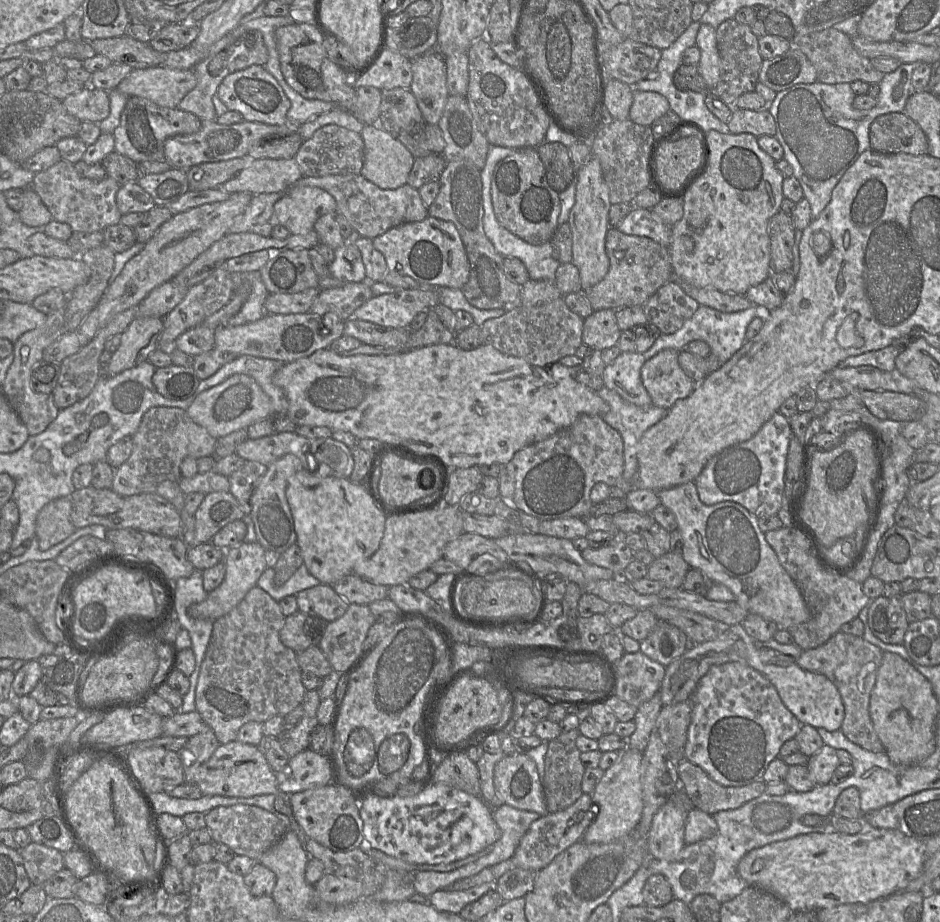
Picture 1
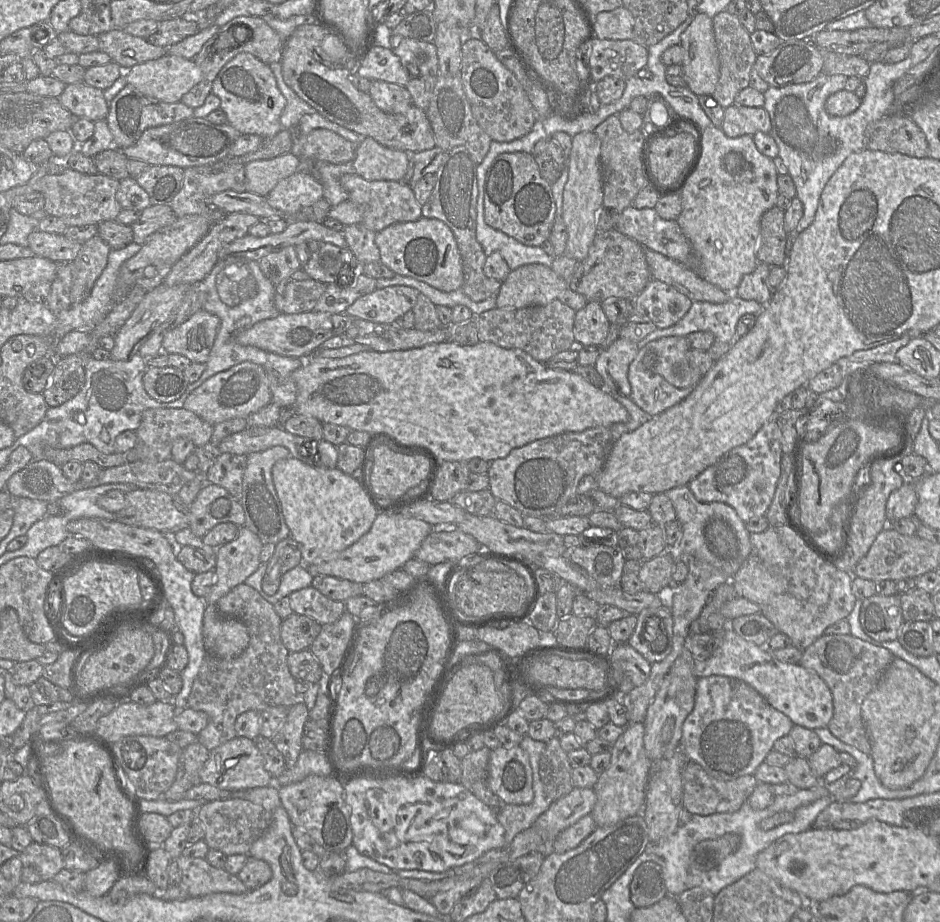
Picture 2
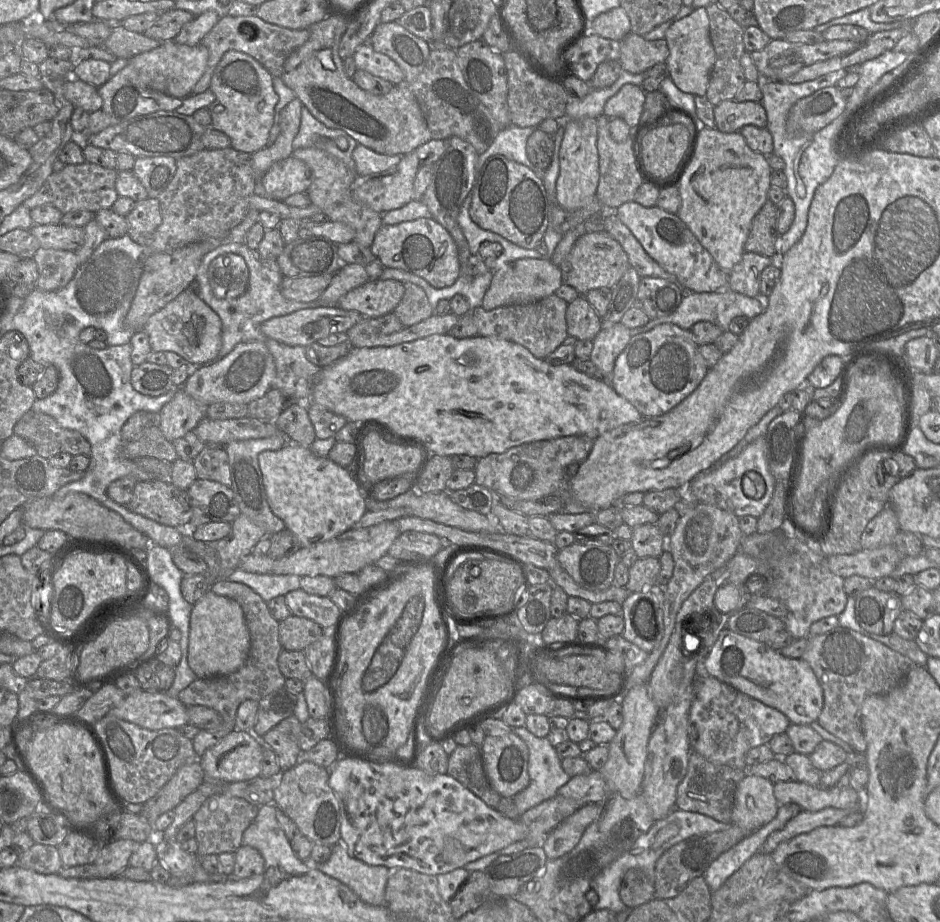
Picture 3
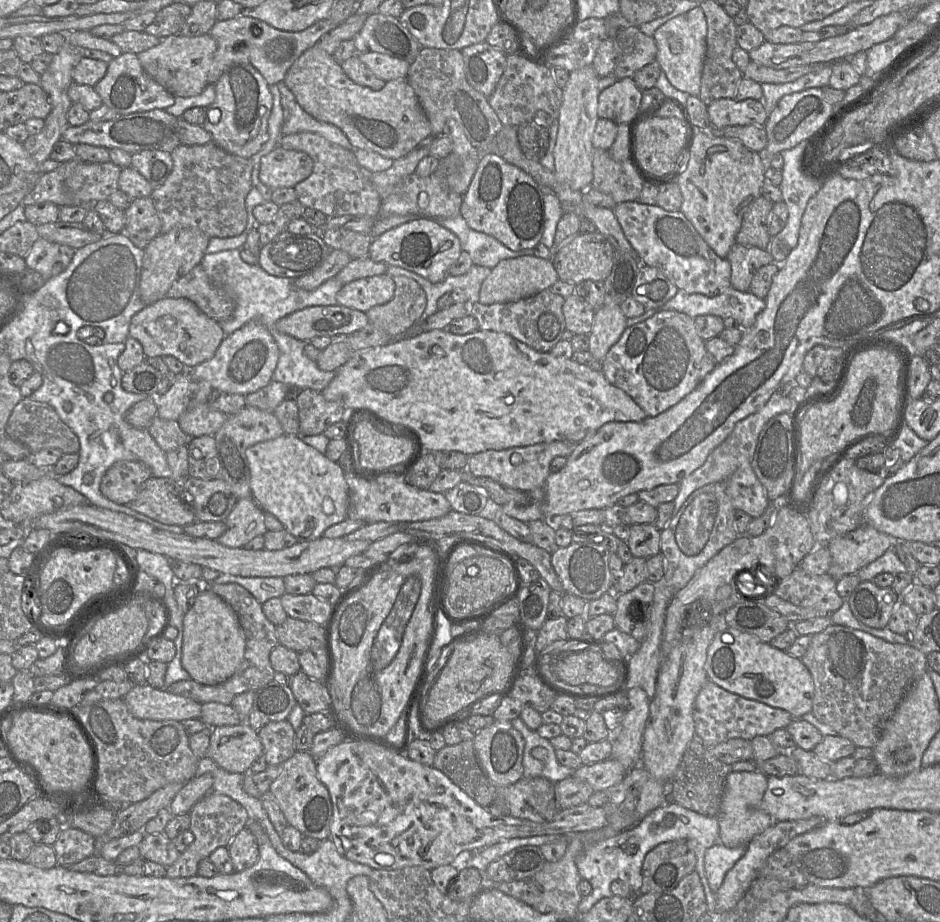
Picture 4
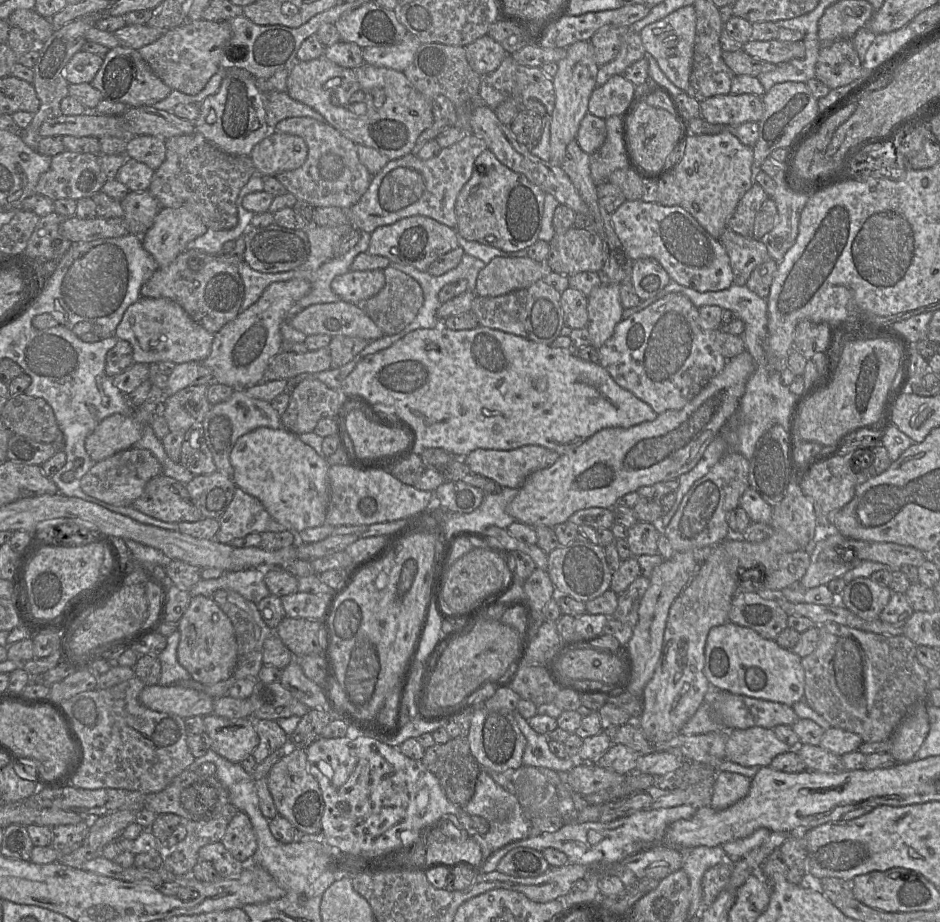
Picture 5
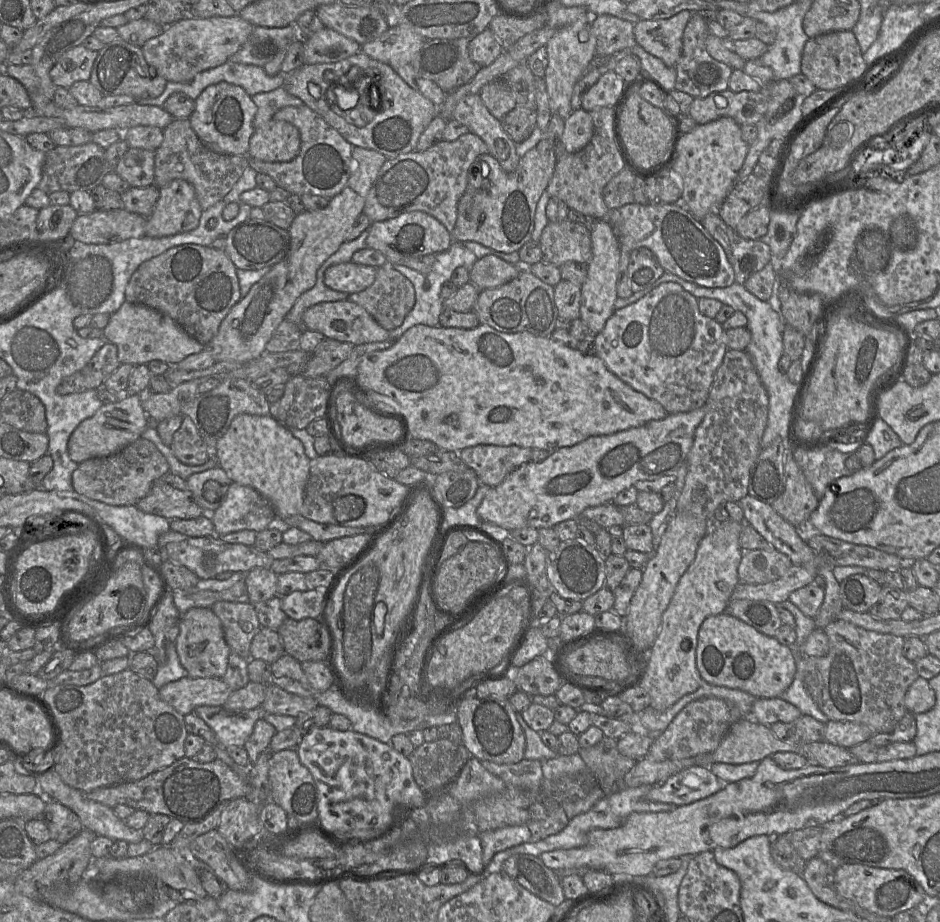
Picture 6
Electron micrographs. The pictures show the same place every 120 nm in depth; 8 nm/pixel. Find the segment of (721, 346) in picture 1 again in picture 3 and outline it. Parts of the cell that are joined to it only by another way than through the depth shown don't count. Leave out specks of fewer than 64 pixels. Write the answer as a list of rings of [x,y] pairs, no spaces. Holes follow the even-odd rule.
[[[729,288],[718,290],[715,292],[702,292],[696,293],[693,291],[685,291],[683,289],[683,298],[677,309],[670,315],[662,316],[659,319],[653,319],[646,325],[630,329],[631,336],[639,333],[647,332],[657,325],[663,323],[672,323],[682,329],[690,330],[692,326],[700,321],[707,321],[718,326],[723,332],[728,331],[729,323],[731,320],[740,315],[746,316],[748,319],[763,313],[762,304],[753,297],[748,297],[743,294],[732,291]]]

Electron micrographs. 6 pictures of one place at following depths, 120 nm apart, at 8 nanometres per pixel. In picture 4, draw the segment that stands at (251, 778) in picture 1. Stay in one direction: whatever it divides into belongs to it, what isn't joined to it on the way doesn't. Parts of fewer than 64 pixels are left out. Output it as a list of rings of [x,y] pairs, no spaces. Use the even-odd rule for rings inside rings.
[[[247,722],[211,729],[206,756],[228,772],[247,773],[251,764],[262,754],[263,745],[258,731]]]

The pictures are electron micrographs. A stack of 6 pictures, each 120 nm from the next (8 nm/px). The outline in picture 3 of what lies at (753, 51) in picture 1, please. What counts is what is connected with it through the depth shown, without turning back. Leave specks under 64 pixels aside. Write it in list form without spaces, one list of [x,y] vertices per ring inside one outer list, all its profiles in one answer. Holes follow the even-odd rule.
[[[717,3],[706,7],[710,22],[710,38],[714,47],[716,60],[712,68],[705,97],[714,106],[725,100],[733,100],[746,82],[741,67],[741,57],[746,51],[743,41],[744,28]]]

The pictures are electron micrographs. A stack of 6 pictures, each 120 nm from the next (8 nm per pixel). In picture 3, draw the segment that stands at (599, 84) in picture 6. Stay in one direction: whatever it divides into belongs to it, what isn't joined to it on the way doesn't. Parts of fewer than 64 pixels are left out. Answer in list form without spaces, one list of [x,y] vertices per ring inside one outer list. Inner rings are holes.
[[[625,84],[607,100],[603,115],[608,118],[621,118],[634,129],[641,119],[645,94],[641,87]]]

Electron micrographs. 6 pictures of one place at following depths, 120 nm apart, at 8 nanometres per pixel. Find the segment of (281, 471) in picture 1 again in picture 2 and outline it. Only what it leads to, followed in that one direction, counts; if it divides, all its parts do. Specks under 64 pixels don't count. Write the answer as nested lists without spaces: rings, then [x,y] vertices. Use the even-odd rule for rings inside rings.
[[[274,446],[246,456],[247,464],[243,474],[242,496],[240,498],[240,504],[243,507],[245,515],[244,526],[256,534],[263,544],[271,543],[276,545],[281,540],[290,536],[271,473],[273,465],[278,460],[290,456],[290,451],[284,446]]]

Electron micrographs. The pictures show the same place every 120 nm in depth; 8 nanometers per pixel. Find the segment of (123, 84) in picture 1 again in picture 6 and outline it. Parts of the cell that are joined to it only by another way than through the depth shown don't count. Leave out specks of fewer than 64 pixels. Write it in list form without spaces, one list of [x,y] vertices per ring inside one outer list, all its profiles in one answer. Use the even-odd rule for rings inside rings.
[[[239,14],[211,18],[185,16],[166,26],[161,35],[148,40],[142,46],[142,52],[147,63],[155,68],[156,75],[167,81],[190,82],[198,73],[227,62],[247,42],[253,27]]]

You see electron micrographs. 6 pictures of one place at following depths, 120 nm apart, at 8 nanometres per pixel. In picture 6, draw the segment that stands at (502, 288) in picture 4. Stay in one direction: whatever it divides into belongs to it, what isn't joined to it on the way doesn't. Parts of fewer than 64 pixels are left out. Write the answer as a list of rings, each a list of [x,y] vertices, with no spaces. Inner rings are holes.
[[[495,255],[478,258],[469,269],[470,282],[480,290],[501,286],[516,278],[520,267]]]

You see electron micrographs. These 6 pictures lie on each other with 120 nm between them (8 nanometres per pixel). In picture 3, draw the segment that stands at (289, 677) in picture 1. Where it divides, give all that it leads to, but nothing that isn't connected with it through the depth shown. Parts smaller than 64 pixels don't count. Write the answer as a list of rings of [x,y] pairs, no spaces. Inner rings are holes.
[[[228,579],[212,580],[209,590],[239,603],[250,633],[250,650],[245,664],[238,671],[225,676],[197,678],[178,695],[178,699],[186,706],[210,707],[222,716],[222,724],[219,727],[200,730],[192,740],[196,754],[201,757],[209,748],[235,730],[237,709],[243,701],[260,701],[271,692],[283,688],[286,681],[277,661],[283,650],[279,640],[279,622],[270,614],[266,602],[247,585]]]

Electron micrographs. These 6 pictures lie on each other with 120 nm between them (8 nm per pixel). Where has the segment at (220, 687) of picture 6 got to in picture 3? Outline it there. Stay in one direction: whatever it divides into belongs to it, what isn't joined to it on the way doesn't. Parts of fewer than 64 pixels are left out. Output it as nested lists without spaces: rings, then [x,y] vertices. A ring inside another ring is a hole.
[[[141,689],[127,695],[124,701],[107,715],[131,722],[149,730],[178,728],[188,724],[188,707],[166,691]]]

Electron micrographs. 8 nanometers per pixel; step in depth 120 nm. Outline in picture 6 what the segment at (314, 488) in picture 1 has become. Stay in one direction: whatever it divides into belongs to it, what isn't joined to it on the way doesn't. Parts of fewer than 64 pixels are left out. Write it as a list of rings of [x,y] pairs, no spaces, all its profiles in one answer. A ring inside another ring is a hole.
[[[239,414],[216,445],[216,461],[232,482],[250,486],[271,504],[277,517],[298,515],[310,473],[303,443],[271,415]]]

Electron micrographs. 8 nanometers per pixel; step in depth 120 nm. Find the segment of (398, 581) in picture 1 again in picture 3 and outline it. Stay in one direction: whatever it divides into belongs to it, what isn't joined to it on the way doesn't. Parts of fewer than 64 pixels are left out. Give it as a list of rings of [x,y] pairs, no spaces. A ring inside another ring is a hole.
[[[385,521],[367,528],[351,528],[327,541],[301,547],[290,556],[272,559],[268,555],[249,554],[242,558],[240,567],[246,572],[272,575],[296,575],[299,577],[318,575],[334,578],[341,574],[357,574],[361,569],[387,554],[390,546],[401,534],[395,522]]]

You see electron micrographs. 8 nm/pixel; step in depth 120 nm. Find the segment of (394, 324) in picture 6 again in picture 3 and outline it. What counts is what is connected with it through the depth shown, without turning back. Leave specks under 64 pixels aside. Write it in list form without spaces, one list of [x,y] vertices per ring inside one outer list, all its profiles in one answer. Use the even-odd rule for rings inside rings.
[[[410,282],[402,283],[405,292],[392,313],[401,321],[404,327],[409,327],[429,318],[434,314],[434,311],[422,288]]]

